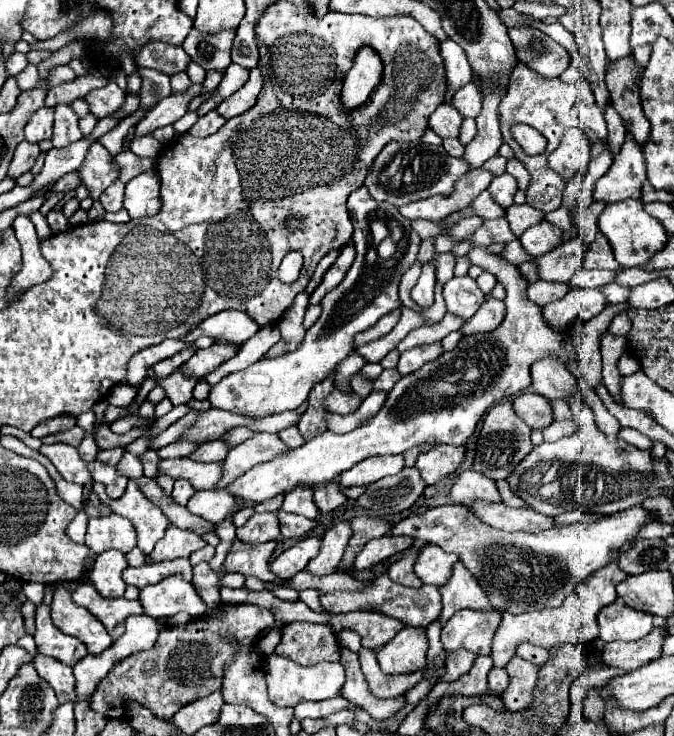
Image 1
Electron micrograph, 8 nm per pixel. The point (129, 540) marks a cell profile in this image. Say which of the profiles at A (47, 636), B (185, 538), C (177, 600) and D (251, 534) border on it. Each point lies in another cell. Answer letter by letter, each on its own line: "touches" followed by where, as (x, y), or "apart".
A: apart
B: apart
C: apart
D: apart

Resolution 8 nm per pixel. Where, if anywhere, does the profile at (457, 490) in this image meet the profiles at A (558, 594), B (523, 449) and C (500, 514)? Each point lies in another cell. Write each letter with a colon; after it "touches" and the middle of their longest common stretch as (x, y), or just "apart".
A: touches (460, 504)
B: touches (483, 474)
C: touches (486, 502)

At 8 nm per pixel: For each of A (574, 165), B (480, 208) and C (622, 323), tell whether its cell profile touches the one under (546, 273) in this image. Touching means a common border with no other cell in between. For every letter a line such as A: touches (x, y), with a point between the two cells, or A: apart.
A: apart
B: apart
C: apart

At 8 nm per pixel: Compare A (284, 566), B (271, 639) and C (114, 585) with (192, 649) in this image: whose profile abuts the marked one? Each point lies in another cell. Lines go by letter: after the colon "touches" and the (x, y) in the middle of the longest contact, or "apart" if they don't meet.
A: apart
B: touches (265, 634)
C: apart

